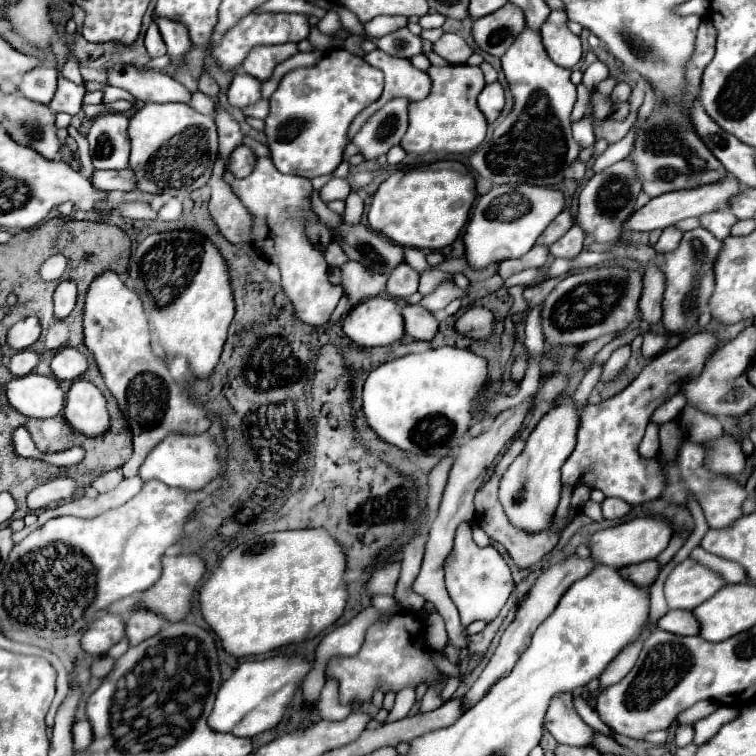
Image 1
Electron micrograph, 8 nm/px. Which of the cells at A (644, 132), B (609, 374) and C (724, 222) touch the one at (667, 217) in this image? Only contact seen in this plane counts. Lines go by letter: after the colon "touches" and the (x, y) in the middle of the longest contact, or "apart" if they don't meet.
A: touches (698, 187)
B: apart
C: touches (712, 210)

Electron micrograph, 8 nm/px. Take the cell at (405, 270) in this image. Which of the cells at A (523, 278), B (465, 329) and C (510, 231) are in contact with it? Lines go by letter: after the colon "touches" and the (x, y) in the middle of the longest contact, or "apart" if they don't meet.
A: apart
B: apart
C: apart

